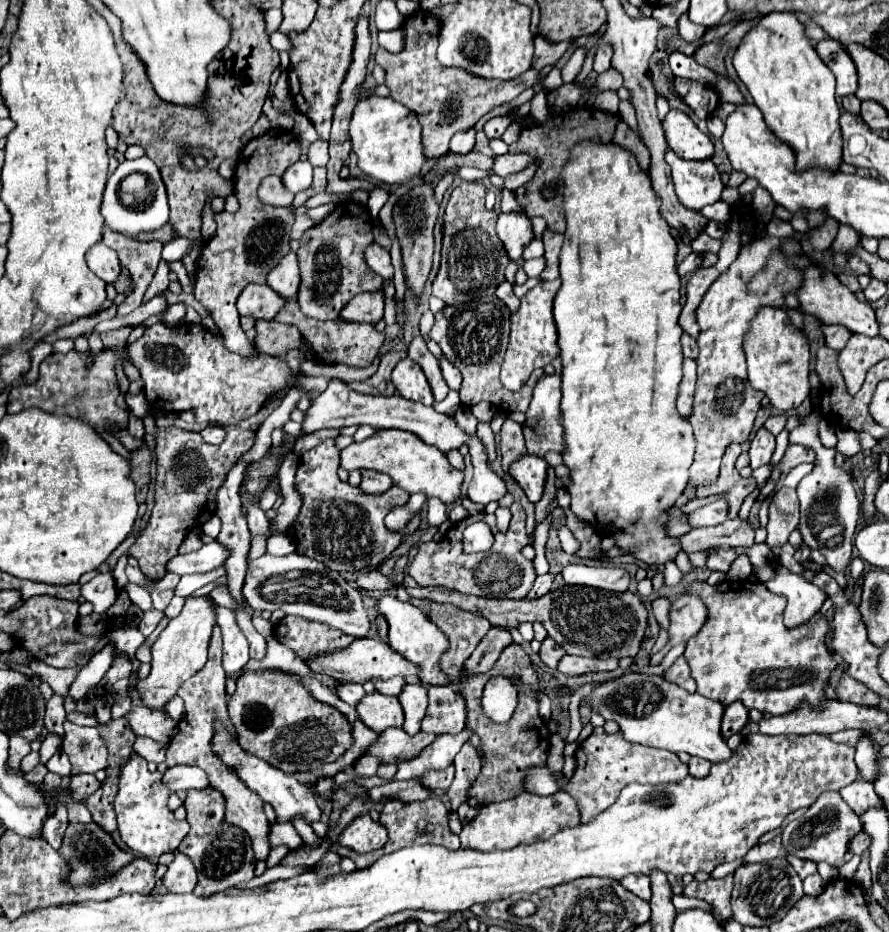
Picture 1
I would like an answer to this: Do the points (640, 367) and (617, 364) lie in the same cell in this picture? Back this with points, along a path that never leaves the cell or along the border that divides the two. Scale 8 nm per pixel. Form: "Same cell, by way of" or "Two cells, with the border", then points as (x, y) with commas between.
Same cell, by way of (629, 367)

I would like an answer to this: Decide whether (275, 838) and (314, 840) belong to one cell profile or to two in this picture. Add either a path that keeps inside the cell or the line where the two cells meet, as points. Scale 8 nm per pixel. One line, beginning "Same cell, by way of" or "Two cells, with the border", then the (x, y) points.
Two cells, with the border (291, 822), (293, 827), (295, 827), (299, 835), (302, 837), (303, 844)

